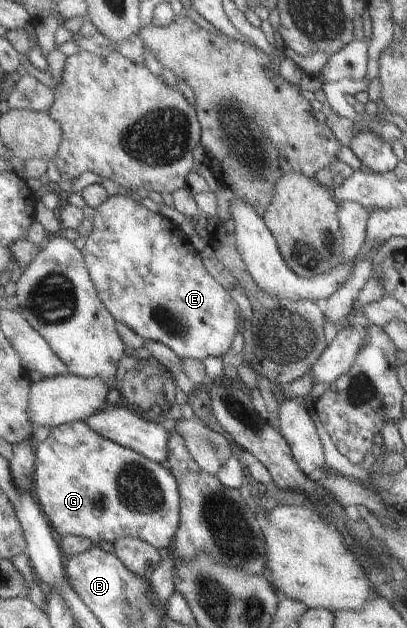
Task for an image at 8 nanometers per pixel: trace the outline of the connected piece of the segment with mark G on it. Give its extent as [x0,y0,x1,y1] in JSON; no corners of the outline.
[31,420,179,550]

